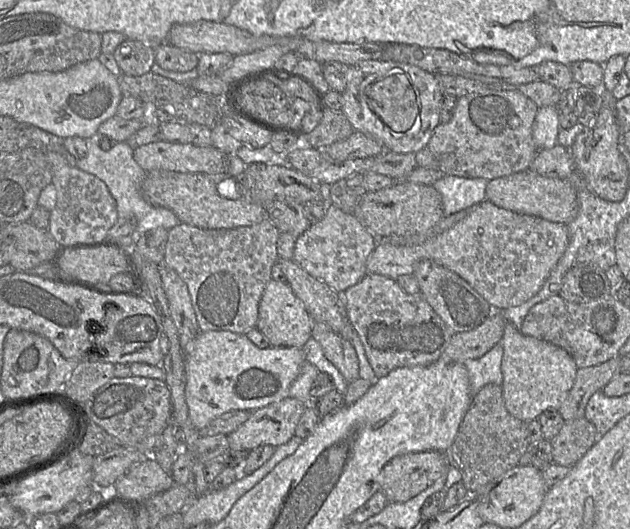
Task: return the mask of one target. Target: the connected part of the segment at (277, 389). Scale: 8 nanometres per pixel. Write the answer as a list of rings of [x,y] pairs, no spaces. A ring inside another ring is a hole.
[[[199,332],[184,349],[185,399],[193,425],[205,430],[214,418],[227,411],[255,411],[283,400],[305,362],[303,348],[269,346],[262,349],[244,334]]]

